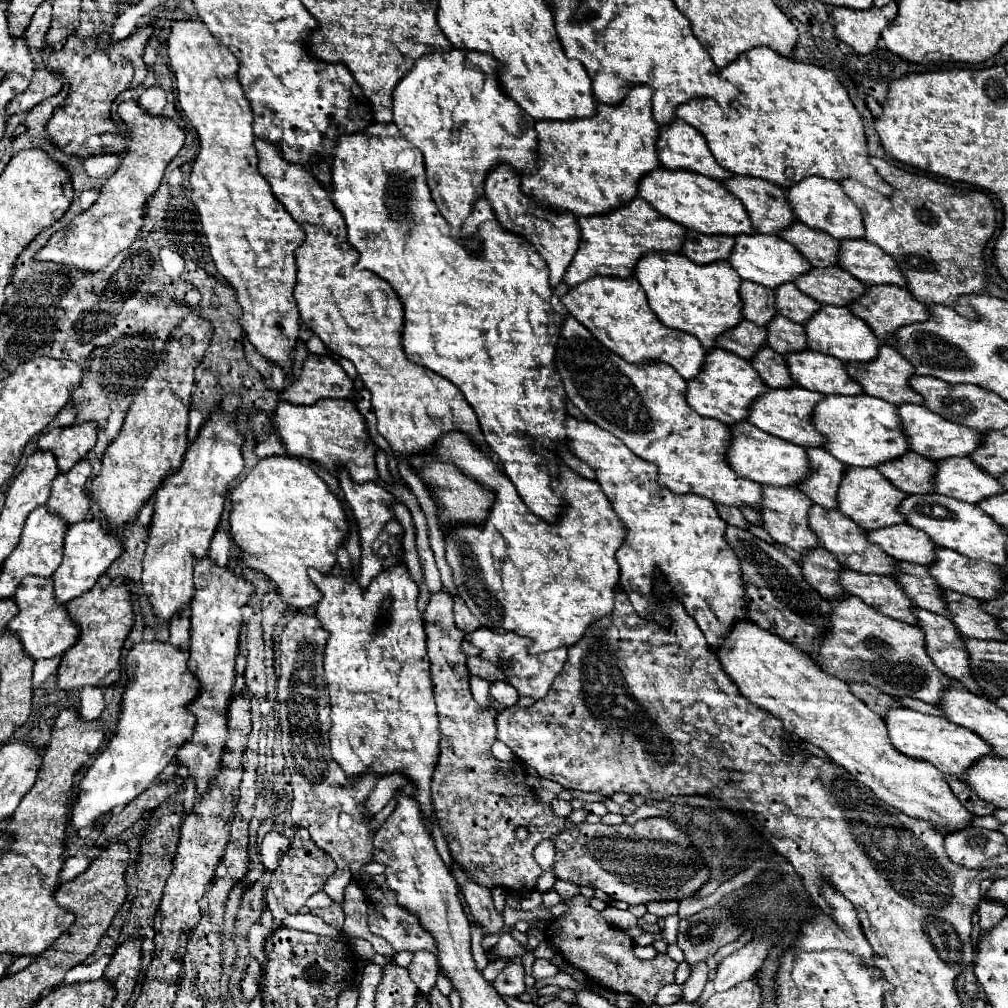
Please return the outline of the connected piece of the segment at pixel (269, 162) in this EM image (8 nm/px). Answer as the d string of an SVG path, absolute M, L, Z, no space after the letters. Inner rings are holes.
M255 138L255 148L259 156L259 172L269 182L275 198L285 206L285 210L291 214L293 220L301 224L305 230L305 242L301 248L297 248L297 286L295 286L295 300L301 312L301 320L309 330L313 330L323 344L335 352L337 356L343 356L351 360L359 372L359 378L363 380L365 388L371 392L371 406L377 416L377 430L379 434L391 444L393 454L411 458L413 454L425 452L433 442L451 430L461 430L465 434L471 434L475 442L487 450L485 438L481 434L477 416L461 390L451 384L447 378L435 374L433 370L419 366L411 362L403 352L403 328L405 328L405 310L397 296L397 292L389 286L389 282L383 282L377 274L369 270L359 270L359 252L349 244L345 234L345 220L341 218L339 210L335 210L329 192L321 186L321 182L315 180L315 176L301 164L291 164L283 158L281 148L273 146L267 140Z

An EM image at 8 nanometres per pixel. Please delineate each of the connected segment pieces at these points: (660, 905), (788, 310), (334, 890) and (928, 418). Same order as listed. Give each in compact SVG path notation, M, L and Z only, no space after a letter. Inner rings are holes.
M669 900L669 902L649 902L647 904L647 910L651 912L651 914L655 914L655 916L669 916L669 914L677 914L677 906L679 906L679 902L675 902L675 900Z
M785 282L783 286L775 288L775 302L777 302L779 314L783 314L789 320L799 322L799 324L803 324L813 312L817 312L821 308L819 302L801 294L801 290L797 290L793 282Z
M337 870L329 880L327 880L327 884L325 884L325 892L339 904L339 906L343 906L343 890L345 890L345 886L351 882L351 874L349 874L349 870Z
M901 404L897 408L899 420L901 420L901 428L903 428L903 436L909 442L909 450L931 458L931 460L943 460L949 456L969 456L981 440L981 432L977 430L969 430L965 426L957 426L945 418L941 418L939 414L933 414L931 410L927 410L921 404Z

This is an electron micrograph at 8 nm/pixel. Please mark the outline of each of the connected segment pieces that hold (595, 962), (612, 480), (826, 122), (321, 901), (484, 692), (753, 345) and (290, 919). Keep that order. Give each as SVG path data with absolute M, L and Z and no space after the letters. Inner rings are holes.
M581 894L565 900L567 912L559 918L553 918L553 922L547 922L545 926L545 940L561 952L561 956L567 960L567 964L581 970L593 984L611 988L613 992L629 992L637 996L643 1004L651 1004L657 990L661 990L665 984L671 984L675 980L675 968L677 962L673 962L667 954L657 956L653 960L639 960L633 954L633 940L613 926L609 926L601 914L591 908L589 900Z
M567 414L565 430L567 430L567 438L569 438L569 450L595 470L597 482L601 484L605 496L613 504L615 514L619 516L621 522L625 522L623 524L625 538L623 538L623 544L617 550L615 558L621 568L621 584L623 584L633 608L639 614L645 614L645 618L653 618L661 624L667 622L663 608L659 608L655 604L655 600L651 598L653 580L655 580L653 570L659 568L661 574L667 578L667 584L671 586L673 594L683 602L689 616L693 616L693 620L699 624L711 650L715 650L723 642L723 636L733 626L733 622L747 616L747 614L745 614L745 594L743 594L743 582L741 582L741 568L739 568L737 556L729 550L729 546L723 538L725 536L725 522L717 514L713 502L705 500L697 494L673 494L669 488L659 486L657 484L657 468L651 462L645 462L639 456L635 456L629 448L623 446L623 442L619 442L613 434L599 428L591 420L579 420L579 418Z
M757 46L747 50L747 54L739 54L737 60L721 68L721 76L739 88L739 96L731 100L729 106L721 106L713 98L695 98L675 108L677 118L685 120L705 136L707 146L719 166L733 174L763 178L781 188L789 188L805 176L815 174L837 182L843 178L853 178L869 188L875 188L883 196L893 192L893 188L869 164L861 116L849 100L847 90L839 84L831 70L781 56L769 46Z
M317 892L307 900L307 906L309 908L327 908L327 906L333 906L333 900L325 892Z
M469 676L469 688L475 698L475 702L485 710L489 706L489 680L483 680L479 676Z
M741 320L737 326L723 332L715 342L719 348L735 352L737 356L749 360L759 350L759 346L765 344L765 336L767 336L765 328L761 328L749 320Z
M289 914L285 920L281 920L281 926L289 926L295 930L305 930L305 932L315 932L321 936L333 936L337 938L337 928L325 924L320 917L308 914Z

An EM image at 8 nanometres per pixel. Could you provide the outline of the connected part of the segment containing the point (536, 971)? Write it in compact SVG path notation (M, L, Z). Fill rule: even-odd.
M543 958L535 960L535 964L533 964L533 976L535 976L537 980L551 978L551 976L555 976L555 974L559 974L559 968L557 968L555 964L551 964L551 960L543 960Z

